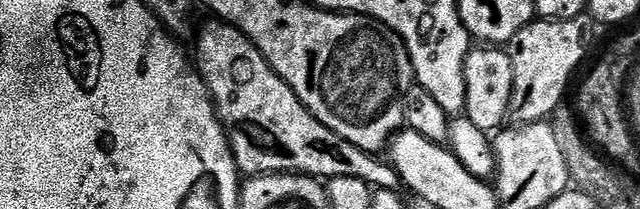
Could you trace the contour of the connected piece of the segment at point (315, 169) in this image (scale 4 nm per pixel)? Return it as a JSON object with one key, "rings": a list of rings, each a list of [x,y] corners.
{"rings":[[[209,19],[202,27],[197,37],[195,68],[209,89],[221,124],[228,130],[229,145],[233,148],[233,157],[242,174],[300,173],[318,179],[350,177],[363,179],[374,190],[398,188],[399,178],[392,164],[384,160],[381,162],[380,156],[355,147],[355,143],[347,143],[347,139],[331,131],[331,127],[315,119],[315,115],[311,115],[309,108],[295,95],[293,88],[269,66],[265,56],[257,50],[257,45],[247,39],[243,30],[235,28],[228,21]]]}

